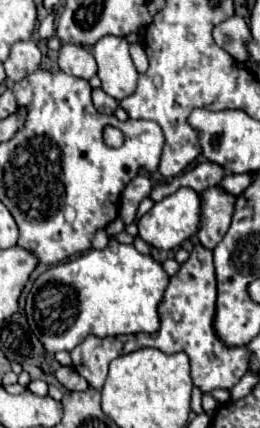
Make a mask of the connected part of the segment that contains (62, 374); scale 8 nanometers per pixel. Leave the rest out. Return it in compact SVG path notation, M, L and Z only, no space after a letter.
M61 366L57 372L55 372L55 378L67 388L67 390L87 390L89 384L85 378L81 378L73 368L67 368L67 366Z

